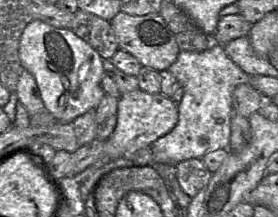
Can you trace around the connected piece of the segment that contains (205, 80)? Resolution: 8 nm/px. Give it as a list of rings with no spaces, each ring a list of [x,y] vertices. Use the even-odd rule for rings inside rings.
[[[214,42],[203,52],[180,51],[168,71],[184,88],[184,95],[178,103],[179,118],[176,126],[151,145],[153,162],[177,166],[188,159],[202,158],[206,153],[228,149],[231,134],[232,93],[242,83],[250,83],[251,76],[244,72],[225,52],[224,45]]]

